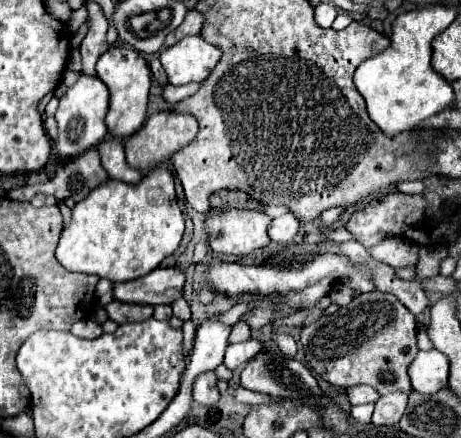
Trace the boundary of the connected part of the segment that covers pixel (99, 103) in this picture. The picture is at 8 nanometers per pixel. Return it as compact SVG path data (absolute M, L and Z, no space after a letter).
M80 74L74 86L66 90L66 94L60 98L60 106L56 112L56 122L58 122L58 140L54 142L54 152L58 158L70 158L78 156L94 146L98 146L104 136L108 134L108 128L104 124L104 116L108 112L108 102L110 94L106 84L98 76L88 76Z

